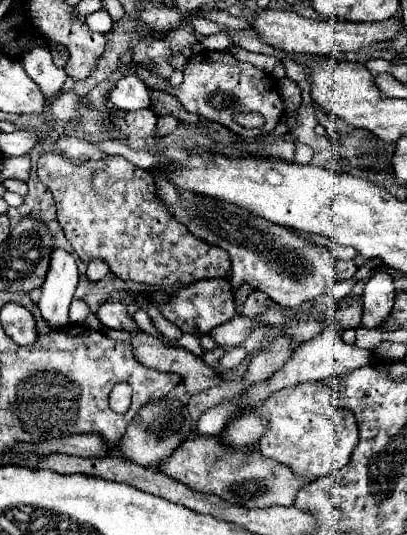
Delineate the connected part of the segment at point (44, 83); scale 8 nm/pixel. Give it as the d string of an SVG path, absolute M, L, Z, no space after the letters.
M46 40L46 44L38 44L28 54L24 54L20 64L28 72L28 76L38 84L38 88L46 100L50 100L54 94L58 94L62 90L62 86L66 82L66 72L60 70L52 62L52 54L48 50L48 40Z

